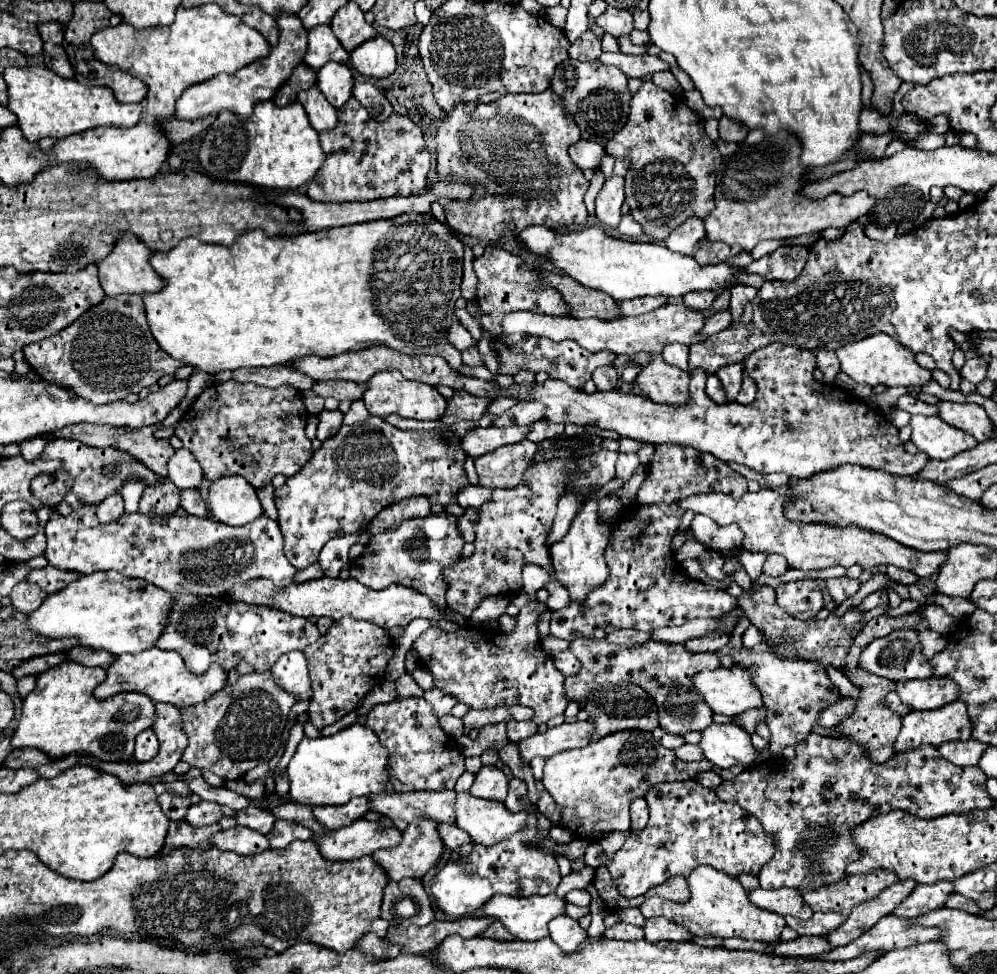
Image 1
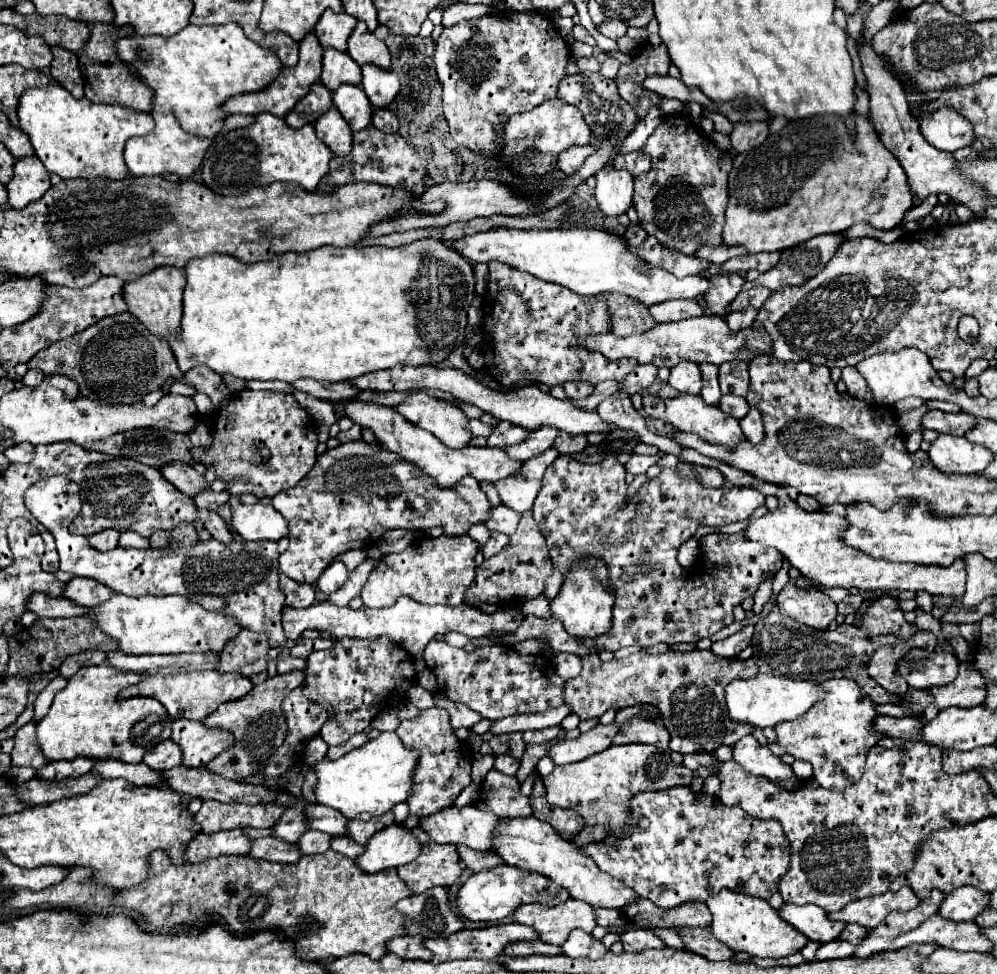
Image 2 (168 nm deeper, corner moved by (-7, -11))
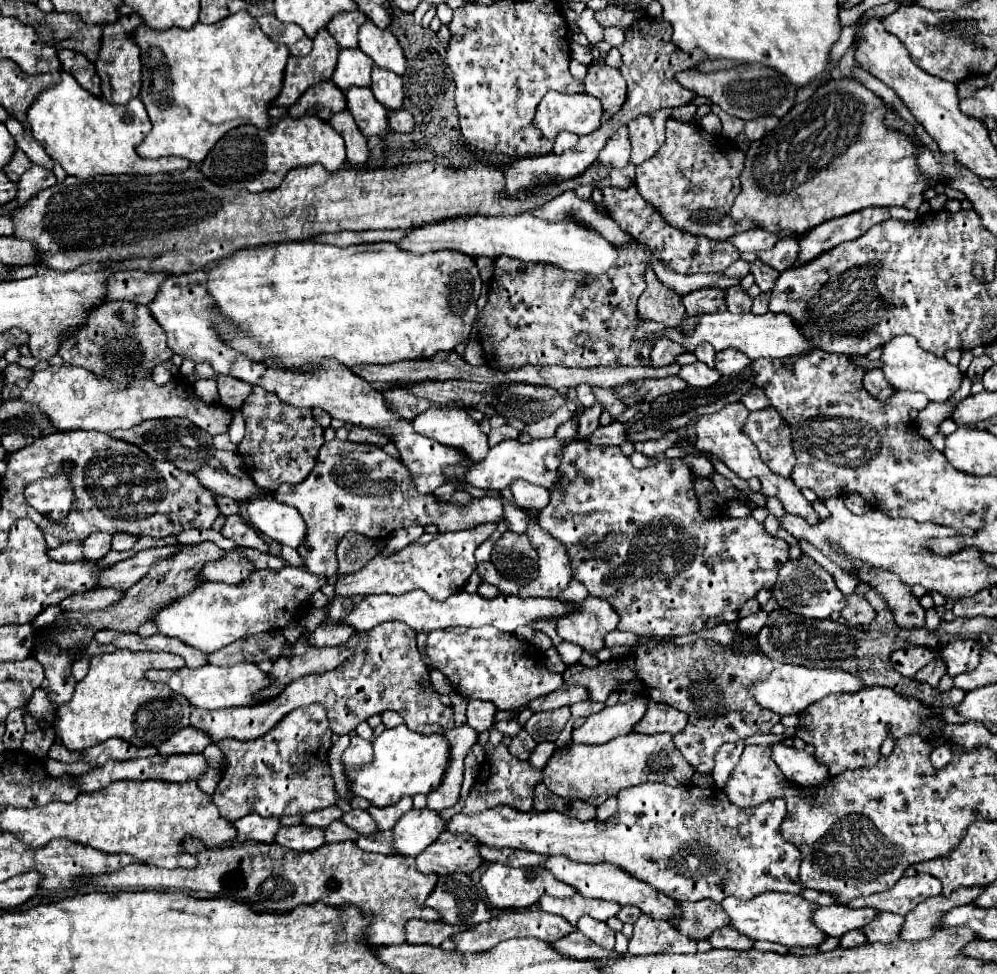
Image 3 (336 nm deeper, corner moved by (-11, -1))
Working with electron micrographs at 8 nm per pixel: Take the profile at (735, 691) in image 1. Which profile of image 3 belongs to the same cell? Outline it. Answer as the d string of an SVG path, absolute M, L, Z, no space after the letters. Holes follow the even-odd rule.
M777 665L765 681L759 681L749 689L761 707L779 715L799 715L801 711L805 711L805 707L831 693L857 693L865 687L867 685L861 681L861 677L851 675L843 669L809 669L801 665Z

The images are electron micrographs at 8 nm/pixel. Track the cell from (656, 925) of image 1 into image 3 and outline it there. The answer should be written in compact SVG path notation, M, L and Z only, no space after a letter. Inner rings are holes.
M731 925L723 927L723 929L717 929L711 937L709 937L709 943L713 947L723 947L723 949L735 949L735 951L749 951L753 949L755 941L737 933Z

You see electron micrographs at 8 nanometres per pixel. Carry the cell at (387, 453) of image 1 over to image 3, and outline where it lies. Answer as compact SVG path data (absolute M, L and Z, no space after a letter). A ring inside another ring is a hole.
M327 441L317 457L317 465L311 475L297 485L281 485L275 491L275 499L287 505L297 507L301 517L307 523L307 541L301 545L299 553L305 559L305 569L331 577L337 573L337 555L335 549L345 533L361 533L369 539L389 539L397 529L417 525L435 523L439 531L461 531L471 529L481 523L503 519L503 505L495 495L485 495L481 499L473 499L469 505L453 505L453 503L437 503L435 497L423 495L415 489L409 469L387 455L381 447L375 445L357 445L347 443L345 455L335 457L333 461L333 441Z

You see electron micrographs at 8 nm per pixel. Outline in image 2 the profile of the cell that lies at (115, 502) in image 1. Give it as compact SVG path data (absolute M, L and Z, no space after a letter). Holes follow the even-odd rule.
M97 531L89 537L89 543L91 547L97 547L99 551L109 551L109 549L115 549L117 543L119 543L119 531Z

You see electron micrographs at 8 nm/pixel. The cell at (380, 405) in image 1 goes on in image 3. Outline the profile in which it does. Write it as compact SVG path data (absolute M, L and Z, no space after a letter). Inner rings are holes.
M427 409L413 421L413 429L441 445L461 449L469 461L479 461L489 451L487 435L465 409Z

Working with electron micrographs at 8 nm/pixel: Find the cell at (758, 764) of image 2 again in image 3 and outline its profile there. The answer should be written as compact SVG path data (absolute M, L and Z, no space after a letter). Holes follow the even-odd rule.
M781 743L773 745L771 751L783 775L793 779L801 787L817 787L831 777L829 769L825 769L825 765L815 761L815 757L805 751L797 751L795 747L785 747Z

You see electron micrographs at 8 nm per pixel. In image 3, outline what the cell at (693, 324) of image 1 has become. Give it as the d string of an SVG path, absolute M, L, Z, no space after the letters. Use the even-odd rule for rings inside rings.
M729 311L725 313L705 313L699 317L699 325L695 329L693 335L685 335L681 325L679 327L671 327L661 335L653 335L649 337L649 341L657 341L661 337L669 337L677 343L681 343L687 351L695 351L695 347L703 341L711 343L715 351L723 351L727 347L733 347L741 353L745 353L749 359L759 359L759 357L791 357L791 355L801 355L801 353L809 353L815 349L815 343L809 341L805 337L805 333L801 329L797 329L795 321L785 315L785 313L765 313L765 315L753 315L753 313L741 313L741 315L733 315Z

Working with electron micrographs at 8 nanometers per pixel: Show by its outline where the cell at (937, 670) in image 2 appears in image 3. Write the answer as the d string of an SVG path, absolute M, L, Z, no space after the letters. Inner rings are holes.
M955 639L951 643L947 643L945 649L941 649L941 655L947 663L947 673L951 677L971 671L979 665L981 661L981 647L977 645L975 639Z

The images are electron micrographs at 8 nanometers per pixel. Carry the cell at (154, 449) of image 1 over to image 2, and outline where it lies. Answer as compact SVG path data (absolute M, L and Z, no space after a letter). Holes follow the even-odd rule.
M171 461L171 463L163 465L159 471L161 471L161 475L165 475L165 479L169 483L173 483L181 493L185 493L189 497L197 495L199 491L203 491L207 487L205 479L187 463Z

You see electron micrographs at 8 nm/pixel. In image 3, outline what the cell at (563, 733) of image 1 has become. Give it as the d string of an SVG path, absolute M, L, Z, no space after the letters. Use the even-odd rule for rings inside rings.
M635 697L629 703L617 703L591 715L581 727L573 729L575 743L607 743L617 735L627 735L647 713L647 697Z

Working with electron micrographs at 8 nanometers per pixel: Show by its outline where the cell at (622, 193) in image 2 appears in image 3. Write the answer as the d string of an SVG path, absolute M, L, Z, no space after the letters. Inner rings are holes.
M621 125L613 137L609 137L605 149L599 153L599 161L605 165L611 165L613 169L623 169L629 165L629 153L631 153L631 143L629 143L629 129L627 125Z

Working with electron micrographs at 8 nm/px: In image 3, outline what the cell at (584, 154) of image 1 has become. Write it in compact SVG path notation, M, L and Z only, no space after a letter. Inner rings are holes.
M561 131L559 135L557 135L557 139L555 139L555 147L553 147L553 153L557 153L557 155L561 155L561 153L565 153L565 151L569 151L569 149L575 149L575 145L577 145L577 135L575 133L569 133L569 131Z

